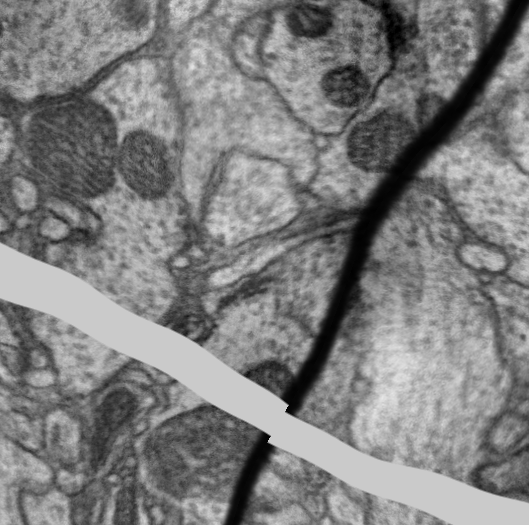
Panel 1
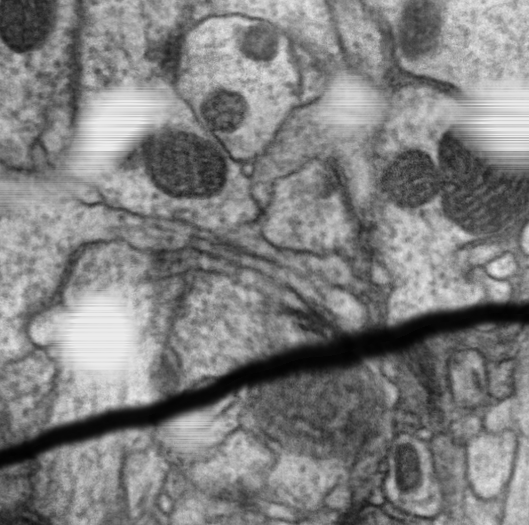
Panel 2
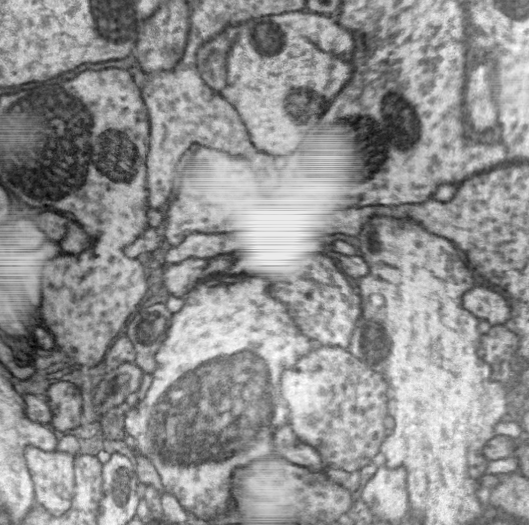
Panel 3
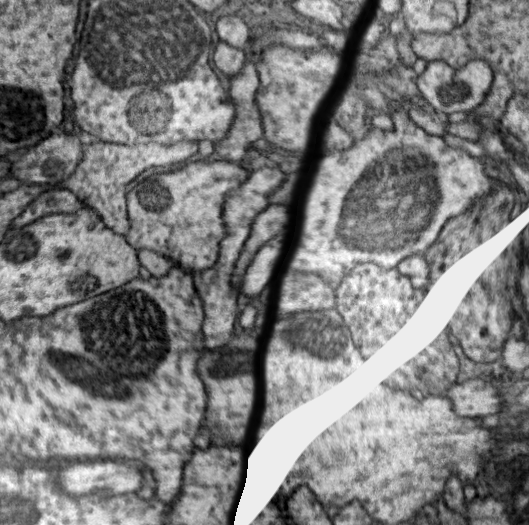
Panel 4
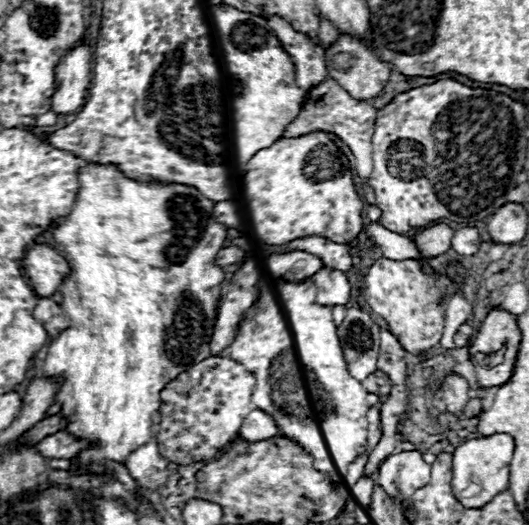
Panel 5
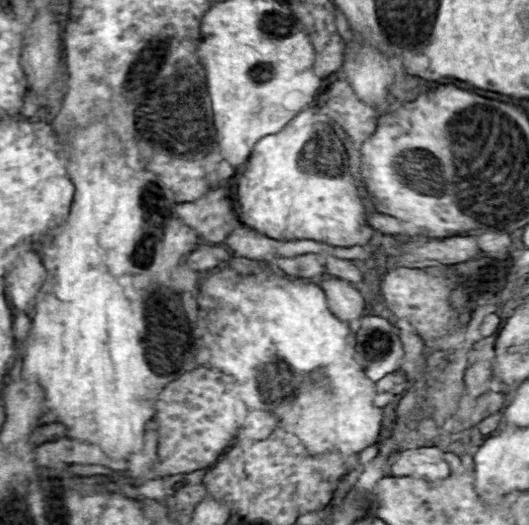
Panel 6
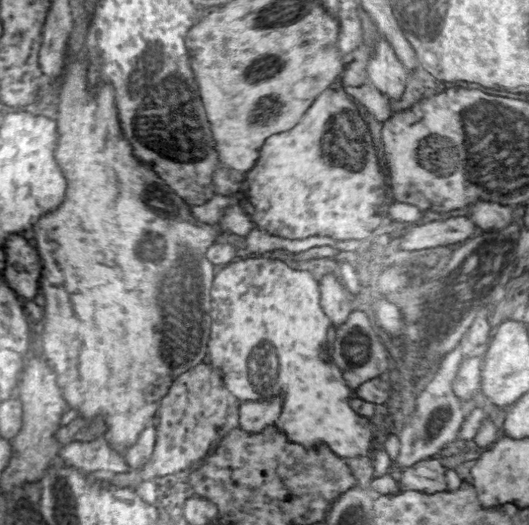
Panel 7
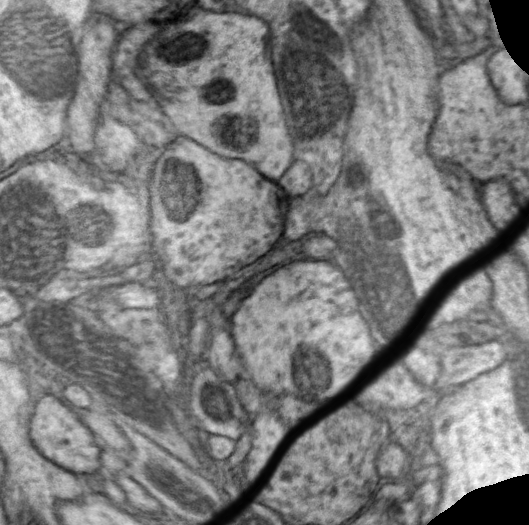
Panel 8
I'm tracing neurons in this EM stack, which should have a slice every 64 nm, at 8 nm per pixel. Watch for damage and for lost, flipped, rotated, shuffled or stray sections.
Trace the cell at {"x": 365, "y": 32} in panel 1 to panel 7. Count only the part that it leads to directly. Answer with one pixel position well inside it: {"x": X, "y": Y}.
{"x": 254, "y": 48}

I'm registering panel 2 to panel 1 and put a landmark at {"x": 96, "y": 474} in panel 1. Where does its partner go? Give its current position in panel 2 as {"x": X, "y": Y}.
{"x": 439, "y": 427}

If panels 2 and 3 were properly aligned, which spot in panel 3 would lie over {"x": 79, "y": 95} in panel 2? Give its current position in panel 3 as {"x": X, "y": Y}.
{"x": 458, "y": 70}

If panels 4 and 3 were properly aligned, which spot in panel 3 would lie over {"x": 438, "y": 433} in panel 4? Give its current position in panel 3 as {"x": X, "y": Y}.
{"x": 424, "y": 441}

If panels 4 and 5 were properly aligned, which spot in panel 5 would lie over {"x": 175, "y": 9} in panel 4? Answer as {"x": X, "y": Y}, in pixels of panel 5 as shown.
{"x": 495, "y": 191}

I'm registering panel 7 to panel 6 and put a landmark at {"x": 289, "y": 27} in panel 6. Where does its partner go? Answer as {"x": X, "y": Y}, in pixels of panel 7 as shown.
{"x": 295, "y": 12}

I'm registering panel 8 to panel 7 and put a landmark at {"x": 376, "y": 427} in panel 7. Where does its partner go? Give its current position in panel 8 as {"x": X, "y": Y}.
{"x": 233, "y": 481}

